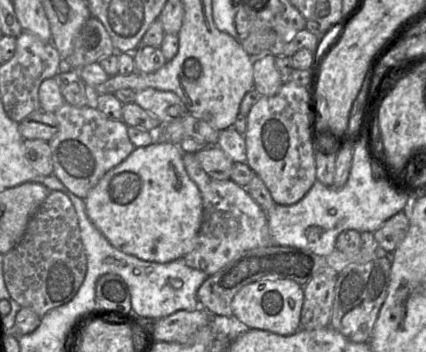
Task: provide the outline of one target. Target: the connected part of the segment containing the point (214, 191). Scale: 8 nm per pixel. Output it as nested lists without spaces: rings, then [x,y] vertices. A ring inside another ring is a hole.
[[[184,153],[183,163],[189,178],[197,185],[203,202],[202,223],[195,246],[183,258],[188,267],[212,276],[244,251],[274,245],[267,215],[246,188],[231,179],[219,181],[208,176],[195,153]]]

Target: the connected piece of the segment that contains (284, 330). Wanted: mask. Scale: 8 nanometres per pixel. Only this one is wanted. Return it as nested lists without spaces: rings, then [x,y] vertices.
[[[261,279],[241,288],[234,296],[232,314],[249,329],[290,336],[300,328],[303,287],[289,279]]]

